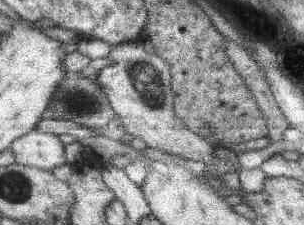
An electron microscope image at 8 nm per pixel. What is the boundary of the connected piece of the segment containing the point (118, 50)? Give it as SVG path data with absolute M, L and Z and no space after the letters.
M125 41L111 46L107 58L108 64L97 71L95 79L114 113L119 117L128 138L138 137L147 147L153 147L183 159L201 161L204 164L211 162L220 172L218 178L226 172L240 171L239 164L226 163L214 158L212 154L214 147L207 142L208 136L200 136L190 131L174 115L171 73L167 61L154 53L147 53L144 46L136 41Z

